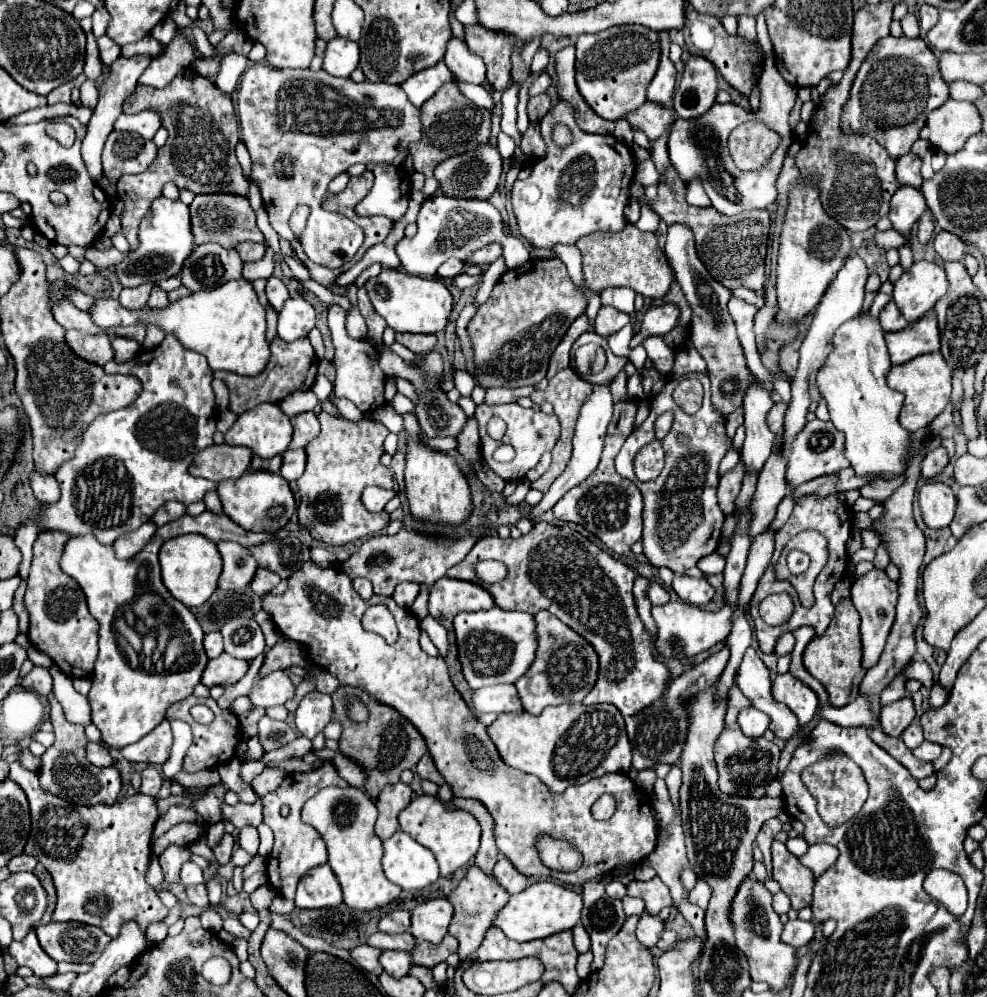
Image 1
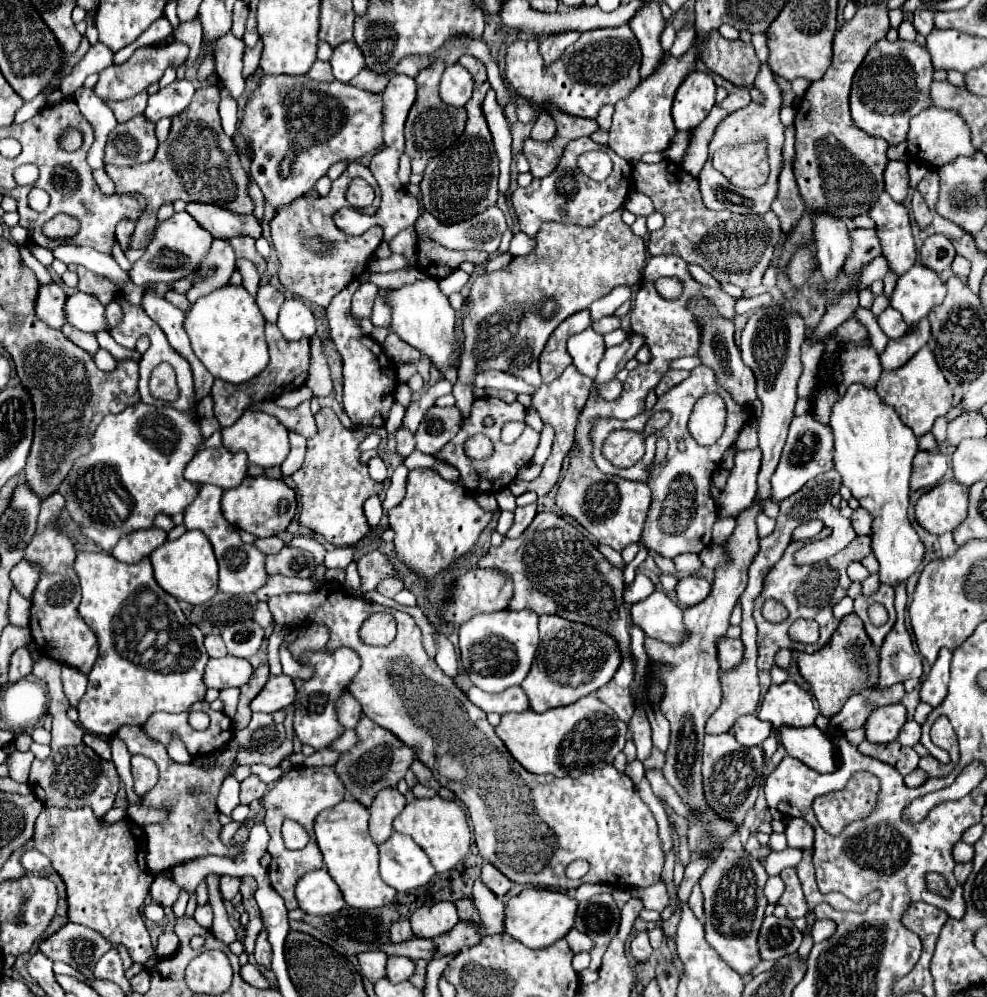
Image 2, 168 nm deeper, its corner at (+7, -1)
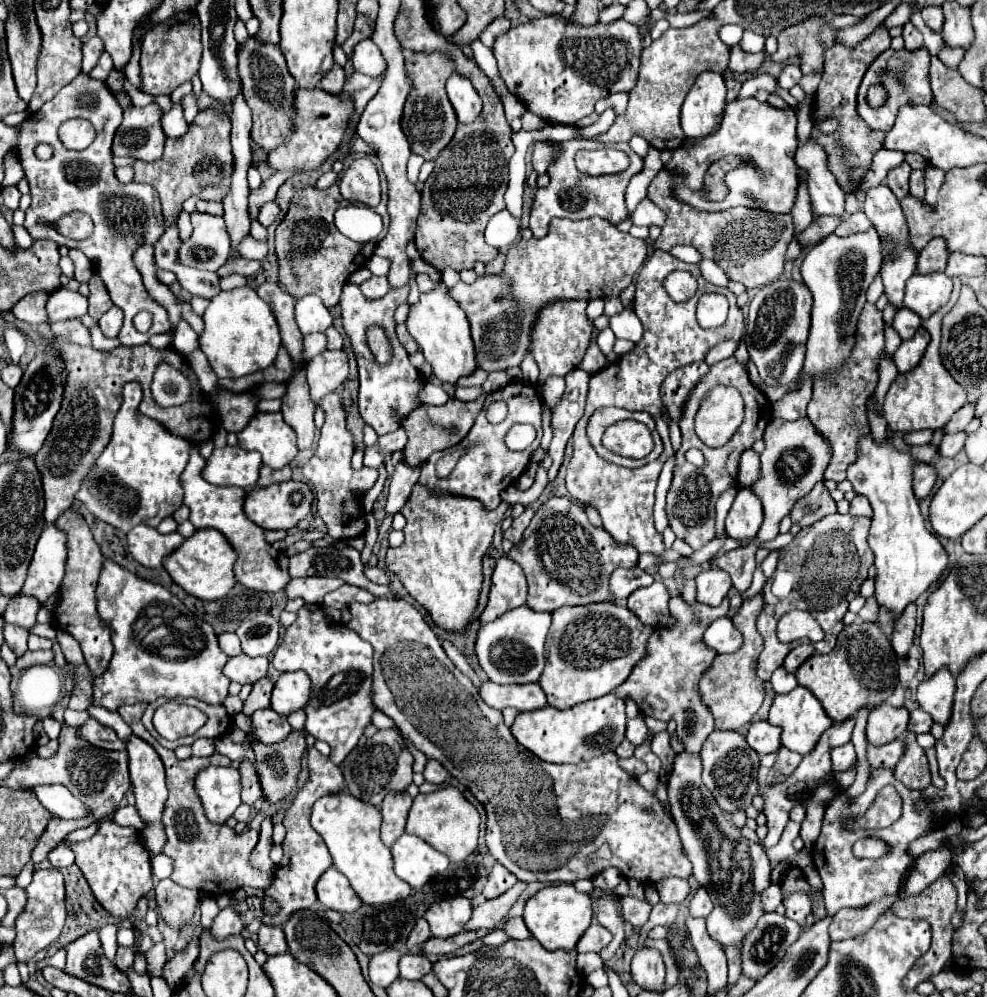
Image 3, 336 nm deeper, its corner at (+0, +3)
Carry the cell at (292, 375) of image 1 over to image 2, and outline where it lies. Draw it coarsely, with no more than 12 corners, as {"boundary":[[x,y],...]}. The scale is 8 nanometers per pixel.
{"boundary":[[266,323],[270,363],[242,385],[212,385],[214,415],[230,427],[250,405],[306,383],[310,339],[286,341]]}

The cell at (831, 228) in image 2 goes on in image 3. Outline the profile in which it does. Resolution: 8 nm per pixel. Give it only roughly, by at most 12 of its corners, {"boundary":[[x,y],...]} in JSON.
{"boundary":[[813,137],[793,161],[807,173],[813,217],[845,215],[845,193]]}

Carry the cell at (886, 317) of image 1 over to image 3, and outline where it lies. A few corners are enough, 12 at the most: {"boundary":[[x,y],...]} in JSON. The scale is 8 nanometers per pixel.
{"boundary":[[903,307],[895,313],[893,329],[901,339],[911,339],[921,317]]}

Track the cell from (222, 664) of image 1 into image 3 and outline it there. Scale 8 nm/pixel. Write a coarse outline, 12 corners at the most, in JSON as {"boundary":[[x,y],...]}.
{"boundary":[[231,657],[225,675],[255,683],[267,675],[267,657]]}

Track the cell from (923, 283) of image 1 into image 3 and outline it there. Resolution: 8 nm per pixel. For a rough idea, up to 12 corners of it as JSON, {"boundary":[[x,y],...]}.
{"boundary":[[945,273],[913,275],[905,307],[929,319],[947,305]]}

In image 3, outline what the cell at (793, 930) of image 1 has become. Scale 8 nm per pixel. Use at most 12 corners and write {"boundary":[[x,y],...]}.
{"boundary":[[765,913],[743,939],[741,975],[759,981],[803,933]]}

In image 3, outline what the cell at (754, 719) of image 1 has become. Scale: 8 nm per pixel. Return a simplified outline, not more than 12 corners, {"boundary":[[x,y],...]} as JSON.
{"boundary":[[753,723],[747,743],[757,753],[781,749],[781,729]]}

